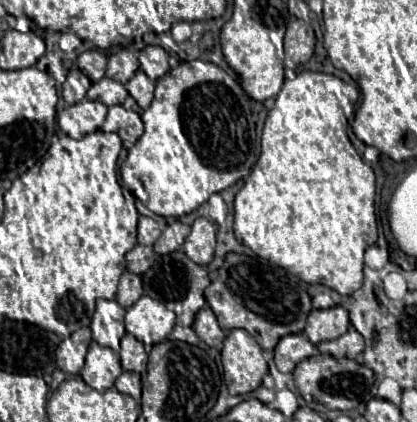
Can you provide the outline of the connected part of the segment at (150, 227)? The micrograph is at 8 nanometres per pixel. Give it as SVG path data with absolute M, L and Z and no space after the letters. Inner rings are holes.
M140 216L140 220L138 220L138 244L152 246L158 240L158 236L160 236L158 222L152 218Z

